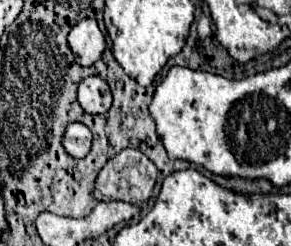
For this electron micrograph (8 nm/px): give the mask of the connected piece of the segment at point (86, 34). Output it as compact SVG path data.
M84 19L76 27L72 27L68 35L68 45L76 55L76 63L80 63L82 67L90 67L102 57L106 49L106 39L98 29L96 19Z

